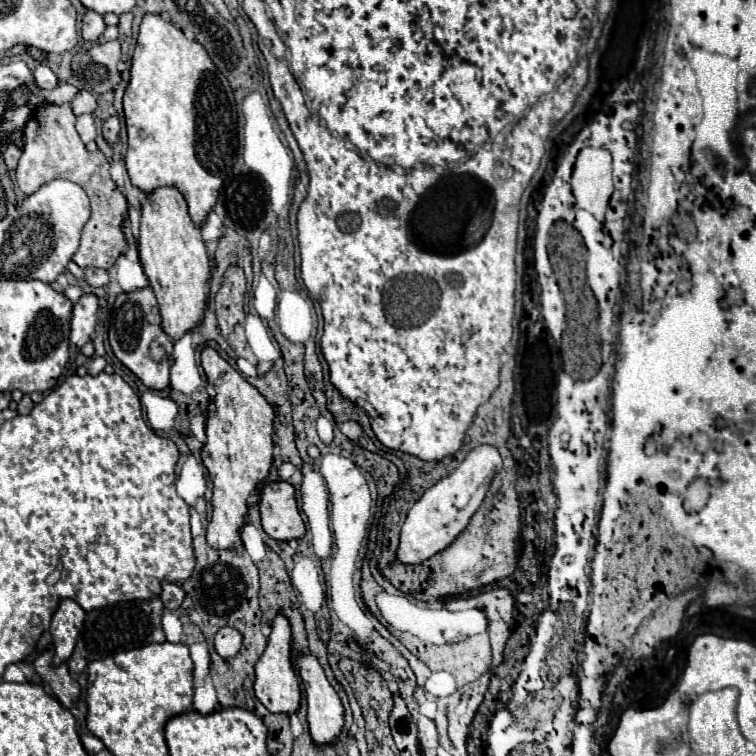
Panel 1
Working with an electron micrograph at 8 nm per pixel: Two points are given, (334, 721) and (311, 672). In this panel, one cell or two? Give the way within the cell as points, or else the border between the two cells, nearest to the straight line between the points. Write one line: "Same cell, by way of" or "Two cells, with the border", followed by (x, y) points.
Same cell, by way of (325, 695)

